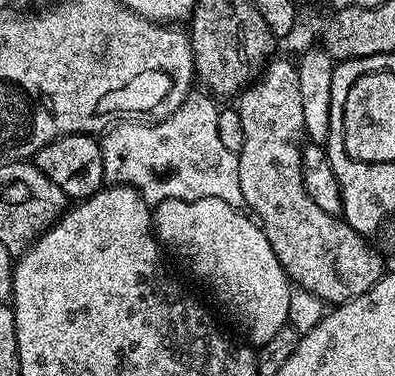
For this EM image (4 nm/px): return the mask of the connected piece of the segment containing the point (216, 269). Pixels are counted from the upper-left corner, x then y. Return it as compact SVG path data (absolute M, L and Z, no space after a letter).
M204 197L196 201L169 199L153 208L154 233L159 244L167 252L170 251L178 259L183 259L190 266L190 271L202 283L210 286L210 291L226 306L234 323L243 331L245 342L255 348L264 346L280 329L288 326L288 297L292 290L292 282L286 271L272 251L268 237L262 228L245 210L237 211L228 205L228 201L220 201L216 197Z

